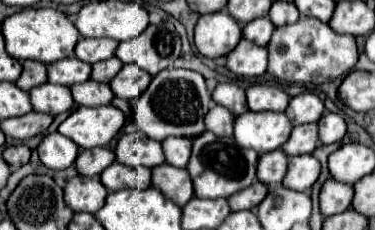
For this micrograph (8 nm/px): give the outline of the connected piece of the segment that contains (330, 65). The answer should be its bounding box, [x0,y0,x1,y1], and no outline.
[267,17,357,83]

